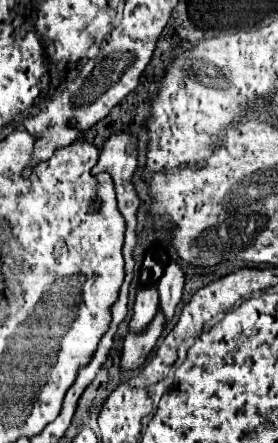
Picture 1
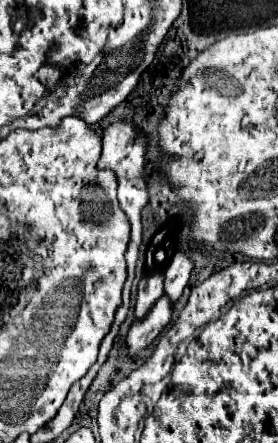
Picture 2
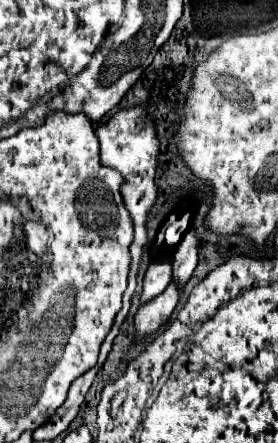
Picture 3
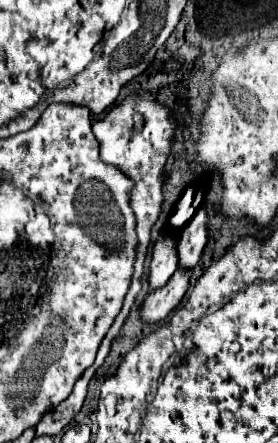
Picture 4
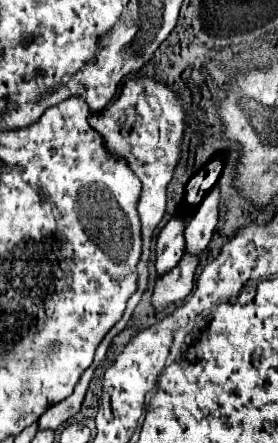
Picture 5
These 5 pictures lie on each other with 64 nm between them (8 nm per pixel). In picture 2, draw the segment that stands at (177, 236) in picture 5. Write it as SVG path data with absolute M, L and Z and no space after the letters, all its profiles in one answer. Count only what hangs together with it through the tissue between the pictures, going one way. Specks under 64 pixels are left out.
M154 272L144 282L138 284L138 300L136 300L136 316L144 318L150 306L164 294L164 274Z

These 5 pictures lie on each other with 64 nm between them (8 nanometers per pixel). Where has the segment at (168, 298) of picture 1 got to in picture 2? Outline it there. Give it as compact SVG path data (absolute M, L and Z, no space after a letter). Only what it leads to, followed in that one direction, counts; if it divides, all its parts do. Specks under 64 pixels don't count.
M184 248L180 252L176 252L176 256L172 258L170 266L166 268L164 272L164 294L176 302L184 290L184 286L188 284L190 280L190 272L194 268L194 262L190 258L190 252Z

